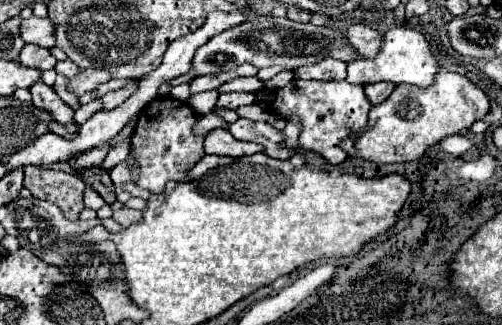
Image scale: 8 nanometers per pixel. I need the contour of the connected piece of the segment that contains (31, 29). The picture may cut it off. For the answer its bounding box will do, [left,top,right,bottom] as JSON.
[20,18,54,48]

